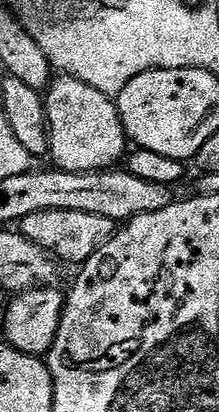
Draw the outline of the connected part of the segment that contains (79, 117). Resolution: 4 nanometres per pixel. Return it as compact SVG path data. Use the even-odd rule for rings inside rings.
M60 74L48 85L44 105L48 118L50 160L56 163L53 165L59 171L103 172L115 169L119 165L116 163L125 159L130 141L113 97L94 90L94 86L78 78Z

